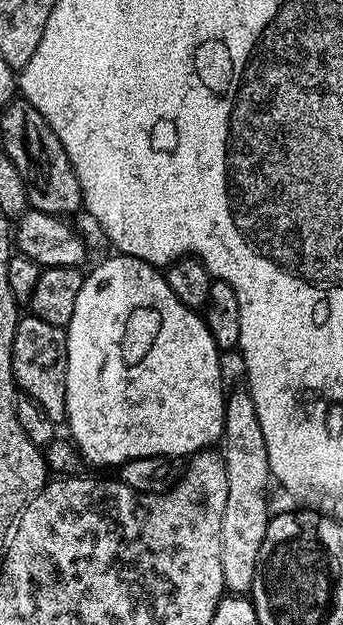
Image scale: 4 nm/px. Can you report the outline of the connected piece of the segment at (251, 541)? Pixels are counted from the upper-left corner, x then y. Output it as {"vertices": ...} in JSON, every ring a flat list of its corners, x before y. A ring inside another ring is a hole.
{"vertices":[[241,383,234,390,232,388,226,398,223,445,227,447,223,460,228,477,227,508,221,536,224,581,228,590,247,593,252,590,259,551,269,526,271,511,267,509,266,495,271,474,266,440,263,439,253,397,246,384]]}

